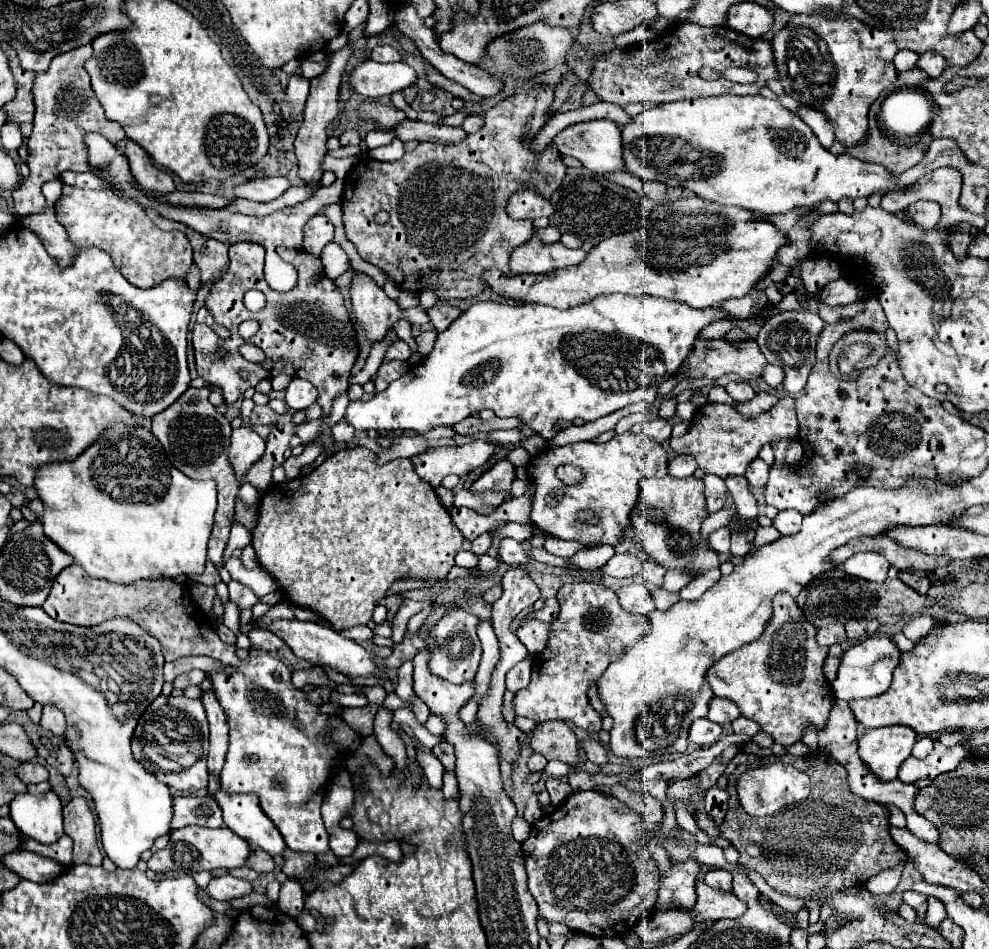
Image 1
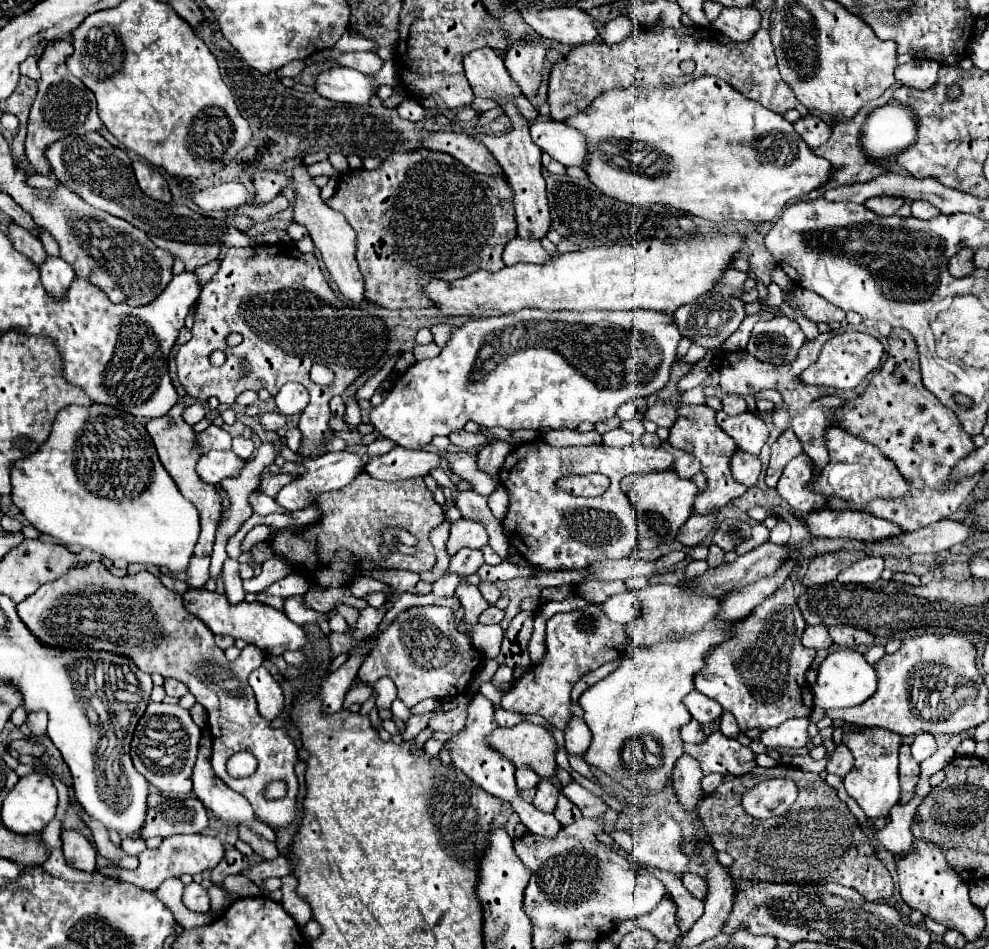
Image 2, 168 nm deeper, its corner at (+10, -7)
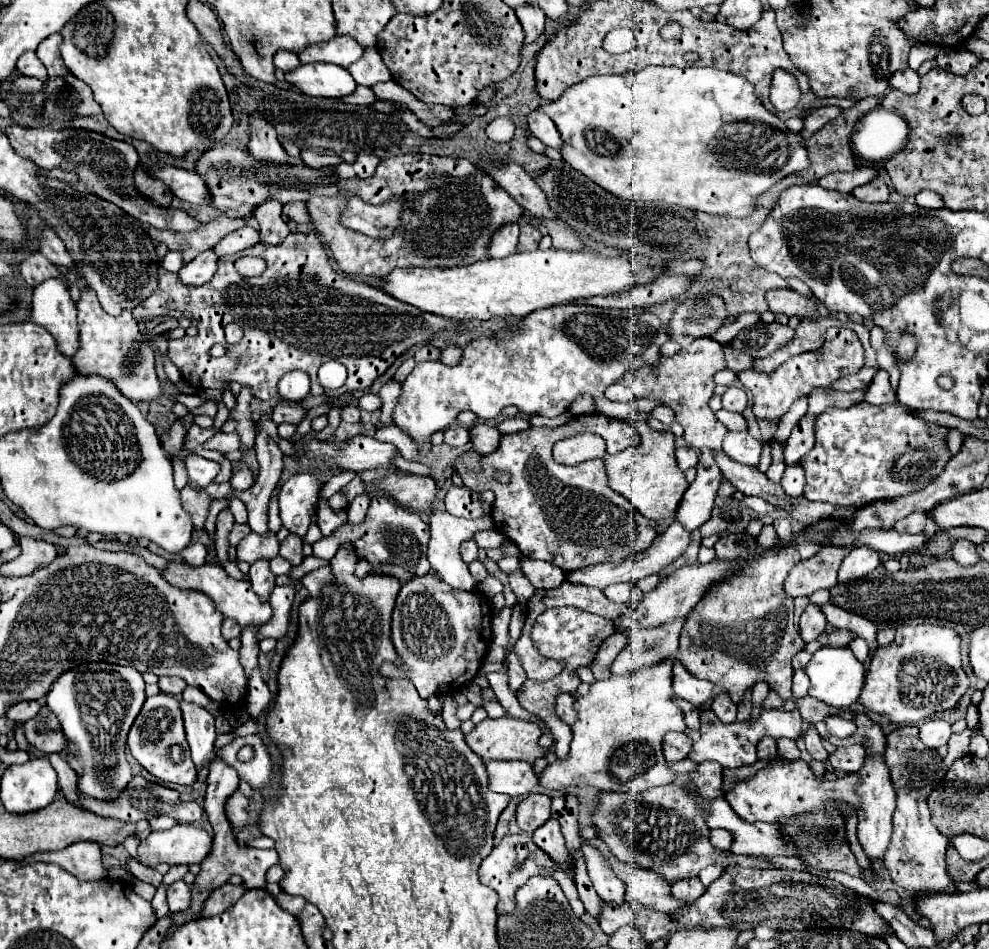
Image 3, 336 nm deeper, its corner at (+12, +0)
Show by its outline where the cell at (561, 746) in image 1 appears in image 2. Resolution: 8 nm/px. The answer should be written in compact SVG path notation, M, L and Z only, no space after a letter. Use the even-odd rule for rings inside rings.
M523 721L515 727L497 727L487 735L487 745L517 769L529 767L539 777L551 777L555 773L557 743L541 725Z

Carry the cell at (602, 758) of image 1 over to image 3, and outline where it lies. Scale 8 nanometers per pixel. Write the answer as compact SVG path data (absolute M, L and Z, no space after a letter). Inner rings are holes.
M559 694L557 696L557 716L569 726L577 722L577 712L573 708L573 702L575 702L575 698L571 694Z

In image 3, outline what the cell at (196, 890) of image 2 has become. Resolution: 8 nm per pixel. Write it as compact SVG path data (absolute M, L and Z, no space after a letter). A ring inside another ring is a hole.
M183 880L173 882L167 888L167 902L169 902L169 908L171 908L173 914L189 910L189 906L191 906L191 890L189 890L189 886Z

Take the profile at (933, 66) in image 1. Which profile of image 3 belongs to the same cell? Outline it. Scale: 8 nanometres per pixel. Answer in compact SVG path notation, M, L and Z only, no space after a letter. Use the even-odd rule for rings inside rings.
M905 68L901 72L891 74L889 84L891 84L891 88L897 88L905 94L915 94L919 90L919 74L911 68Z

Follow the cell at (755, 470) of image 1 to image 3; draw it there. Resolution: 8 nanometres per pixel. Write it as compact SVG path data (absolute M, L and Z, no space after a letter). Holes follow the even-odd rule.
M727 432L725 440L723 440L723 452L739 462L739 464L747 464L747 466L757 466L759 458L761 458L761 442L755 440L749 432Z

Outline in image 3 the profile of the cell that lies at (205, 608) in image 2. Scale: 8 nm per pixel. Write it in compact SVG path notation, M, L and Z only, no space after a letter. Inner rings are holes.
M169 562L167 570L163 572L165 580L181 590L197 590L197 592L203 592L207 594L215 606L221 610L223 618L233 618L235 622L239 622L241 628L249 628L249 626L263 626L271 620L273 616L273 608L271 608L271 602L263 602L255 592L253 588L249 586L249 582L245 580L233 580L225 570L223 566L211 566L211 564L205 564L205 566L199 566L199 568L193 568L189 564L183 564L183 562Z

